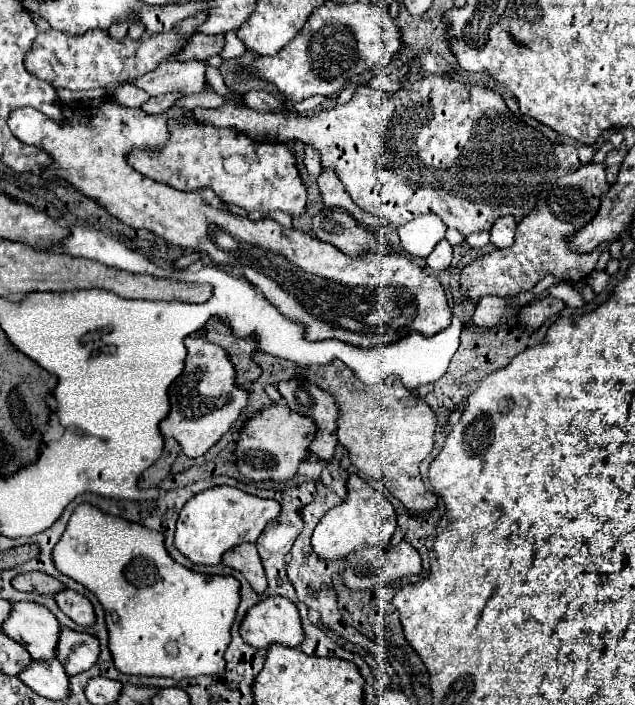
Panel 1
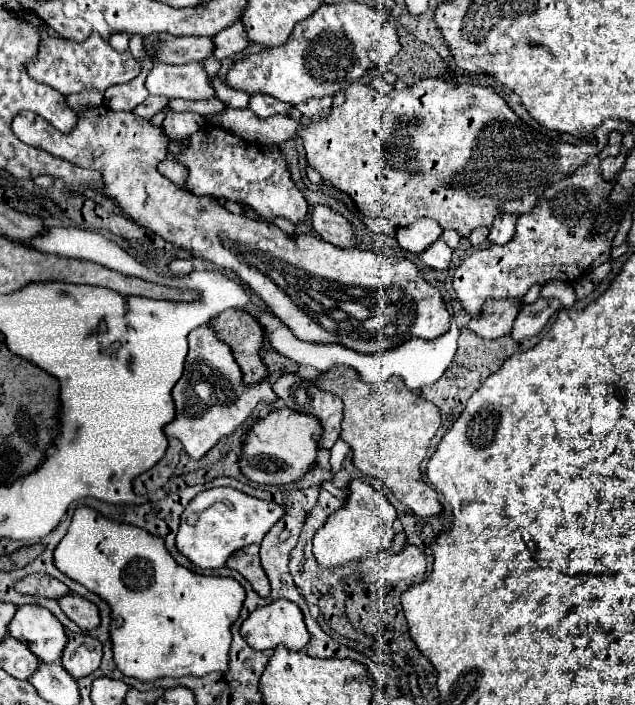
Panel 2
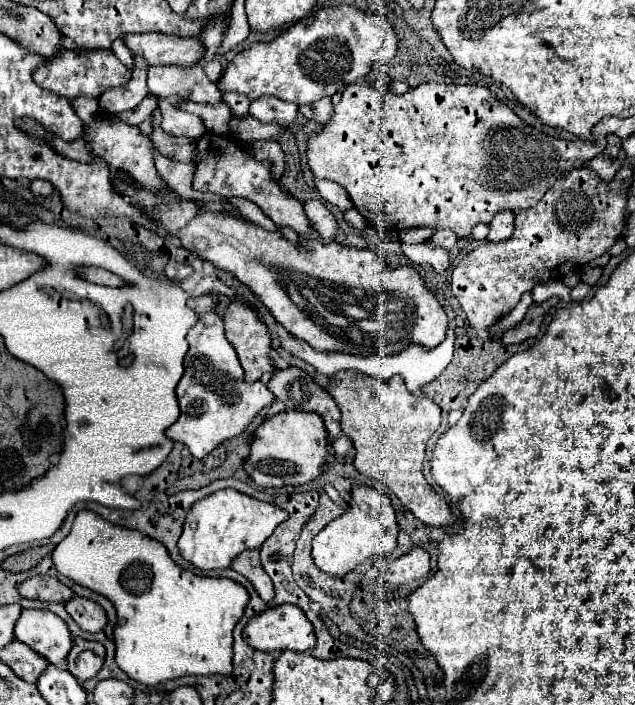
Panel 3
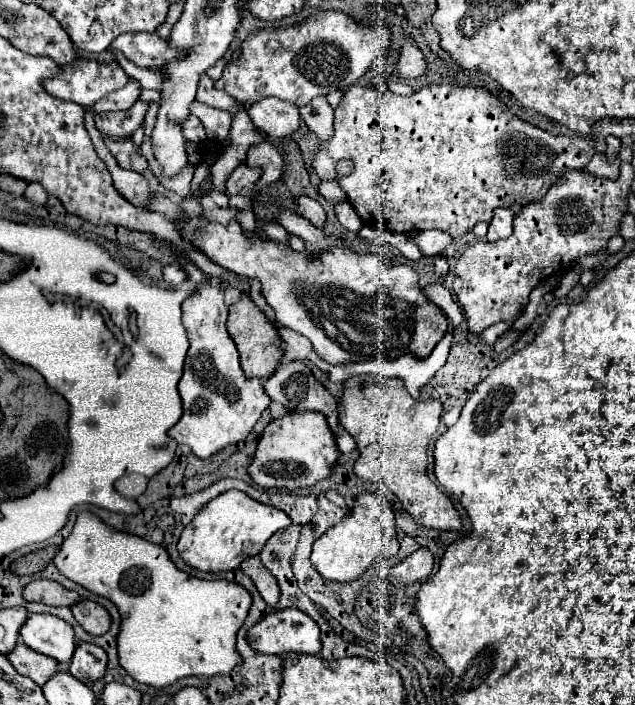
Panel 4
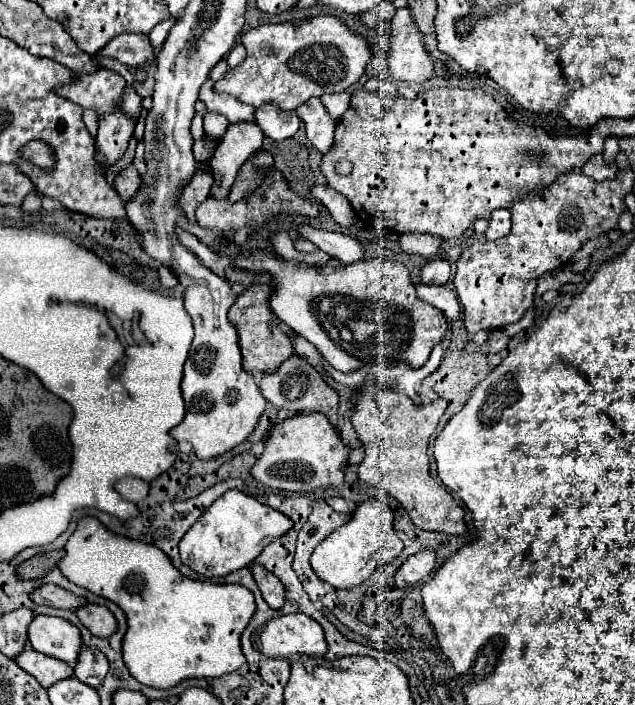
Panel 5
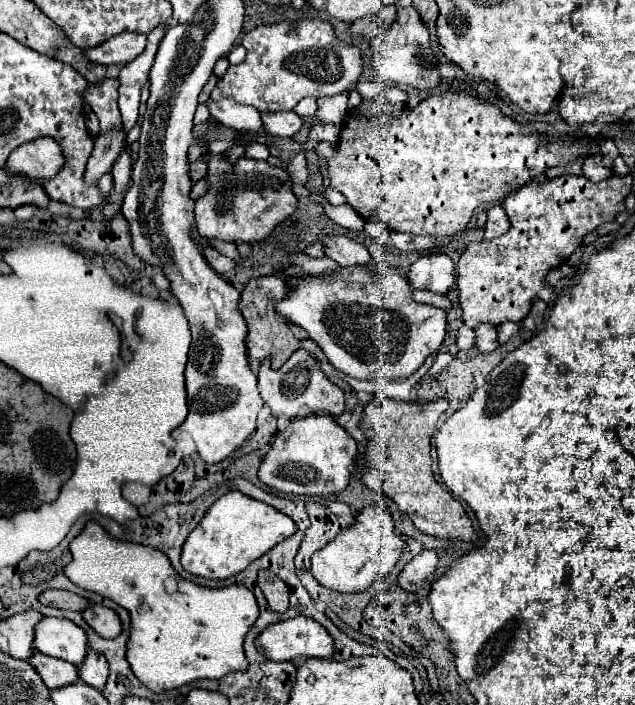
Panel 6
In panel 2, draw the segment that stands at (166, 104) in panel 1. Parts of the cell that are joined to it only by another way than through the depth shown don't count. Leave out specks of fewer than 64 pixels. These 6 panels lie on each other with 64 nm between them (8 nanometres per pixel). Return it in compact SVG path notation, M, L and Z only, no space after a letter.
M148 96L138 108L134 108L134 112L136 114L140 114L142 118L152 118L154 114L158 114L158 112L162 112L164 108L166 108L166 104L168 104L168 100L166 98L162 98L162 96Z

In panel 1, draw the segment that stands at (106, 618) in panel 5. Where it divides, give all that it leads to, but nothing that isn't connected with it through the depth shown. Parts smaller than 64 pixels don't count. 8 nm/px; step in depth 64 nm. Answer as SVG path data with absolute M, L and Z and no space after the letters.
M64 588L60 592L54 594L54 600L58 602L60 610L66 612L76 624L88 628L96 622L96 616L94 616L94 608L90 604L88 598L84 598L82 594L70 590L70 588Z

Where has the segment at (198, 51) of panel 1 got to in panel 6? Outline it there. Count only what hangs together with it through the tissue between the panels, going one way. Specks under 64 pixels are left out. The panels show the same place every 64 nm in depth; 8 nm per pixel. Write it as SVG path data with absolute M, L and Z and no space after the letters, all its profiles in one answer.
M122 32L114 38L110 38L106 44L84 50L86 56L96 62L96 64L128 64L132 62L136 56L140 56L146 48L146 36L134 32Z

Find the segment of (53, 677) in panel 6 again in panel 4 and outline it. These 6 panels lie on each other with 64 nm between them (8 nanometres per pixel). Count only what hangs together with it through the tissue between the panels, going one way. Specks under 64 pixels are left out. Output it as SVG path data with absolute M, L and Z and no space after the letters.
M18 642L14 646L14 650L6 654L6 658L16 668L18 674L28 676L38 686L42 686L42 682L46 682L46 678L50 678L50 674L58 672L58 662L54 662L52 658L48 658L44 654L34 652L32 648L28 648L22 642Z

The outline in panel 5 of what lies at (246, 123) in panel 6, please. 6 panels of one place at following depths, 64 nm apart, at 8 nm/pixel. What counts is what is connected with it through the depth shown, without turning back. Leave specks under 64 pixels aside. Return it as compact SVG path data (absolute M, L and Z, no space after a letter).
M208 78L208 82L202 84L202 90L198 94L198 98L206 104L208 110L224 114L232 124L234 122L254 122L254 106L242 104L230 94L218 94L214 92L212 86L214 86L214 80Z

